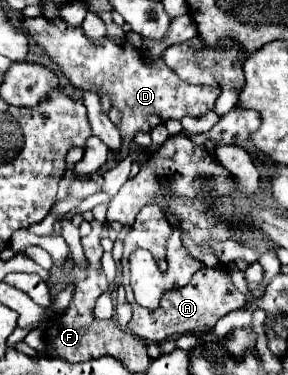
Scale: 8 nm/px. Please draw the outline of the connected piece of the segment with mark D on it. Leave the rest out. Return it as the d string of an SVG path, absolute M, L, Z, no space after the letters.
M42 16L22 18L22 28L76 88L92 88L98 94L110 96L112 106L116 106L122 114L120 132L126 142L132 142L136 130L150 132L154 126L164 124L170 118L180 120L182 116L196 118L206 114L220 94L220 88L214 86L190 86L182 82L162 64L162 60L154 66L146 66L128 42L114 44L104 38L102 44L90 44L90 40L82 36L80 28L72 28L64 20L62 24L46 24Z

